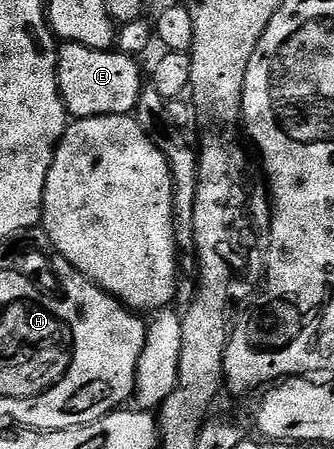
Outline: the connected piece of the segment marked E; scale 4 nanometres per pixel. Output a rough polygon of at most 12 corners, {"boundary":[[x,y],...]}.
{"boundary":[[61,42],[73,120],[132,115],[146,75],[119,49]]}

